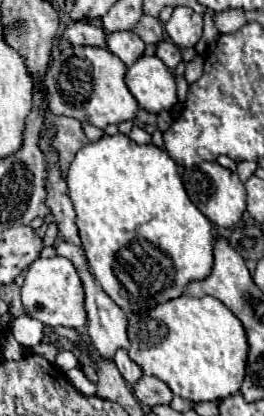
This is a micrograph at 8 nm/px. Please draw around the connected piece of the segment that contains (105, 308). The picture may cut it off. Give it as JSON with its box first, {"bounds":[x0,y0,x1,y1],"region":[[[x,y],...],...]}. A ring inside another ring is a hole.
{"bounds":[57,240,129,358],"region":[[[59,240],[57,242],[57,256],[63,256],[67,260],[73,262],[73,266],[77,268],[79,272],[79,278],[83,282],[83,288],[85,288],[85,310],[87,310],[87,328],[89,328],[89,336],[91,336],[91,342],[93,346],[97,348],[97,352],[101,354],[101,358],[113,358],[115,350],[117,348],[129,348],[129,336],[127,336],[127,316],[125,312],[99,288],[99,284],[95,282],[93,278],[93,272],[91,272],[91,266],[87,262],[87,256],[83,252],[81,246],[75,246],[71,242],[65,242],[65,240]]]}

